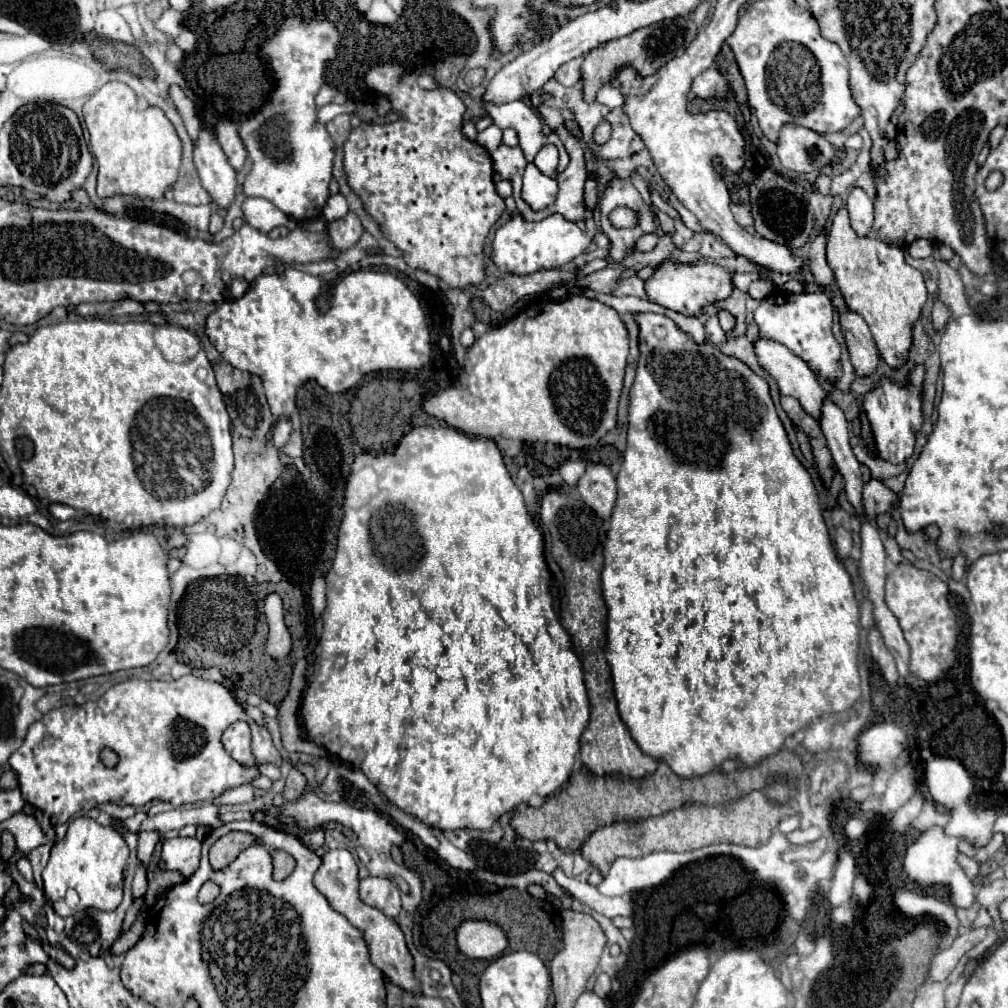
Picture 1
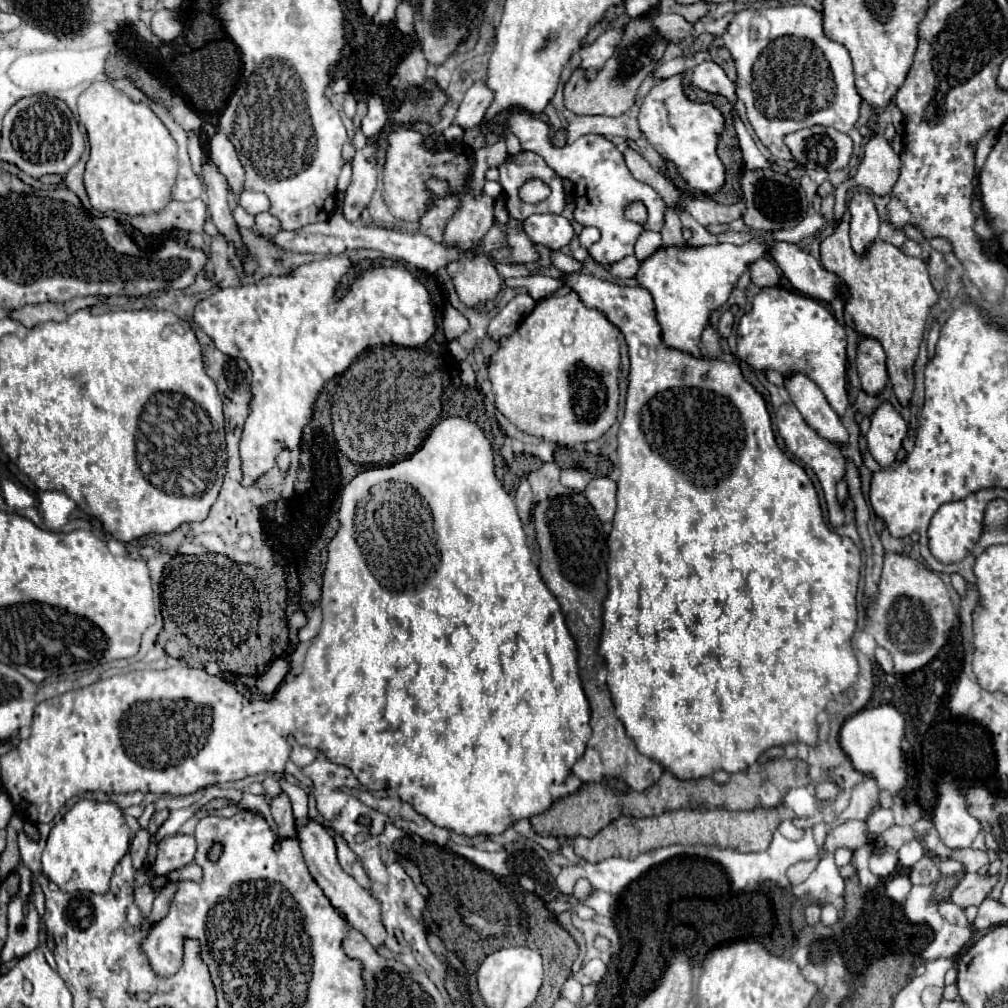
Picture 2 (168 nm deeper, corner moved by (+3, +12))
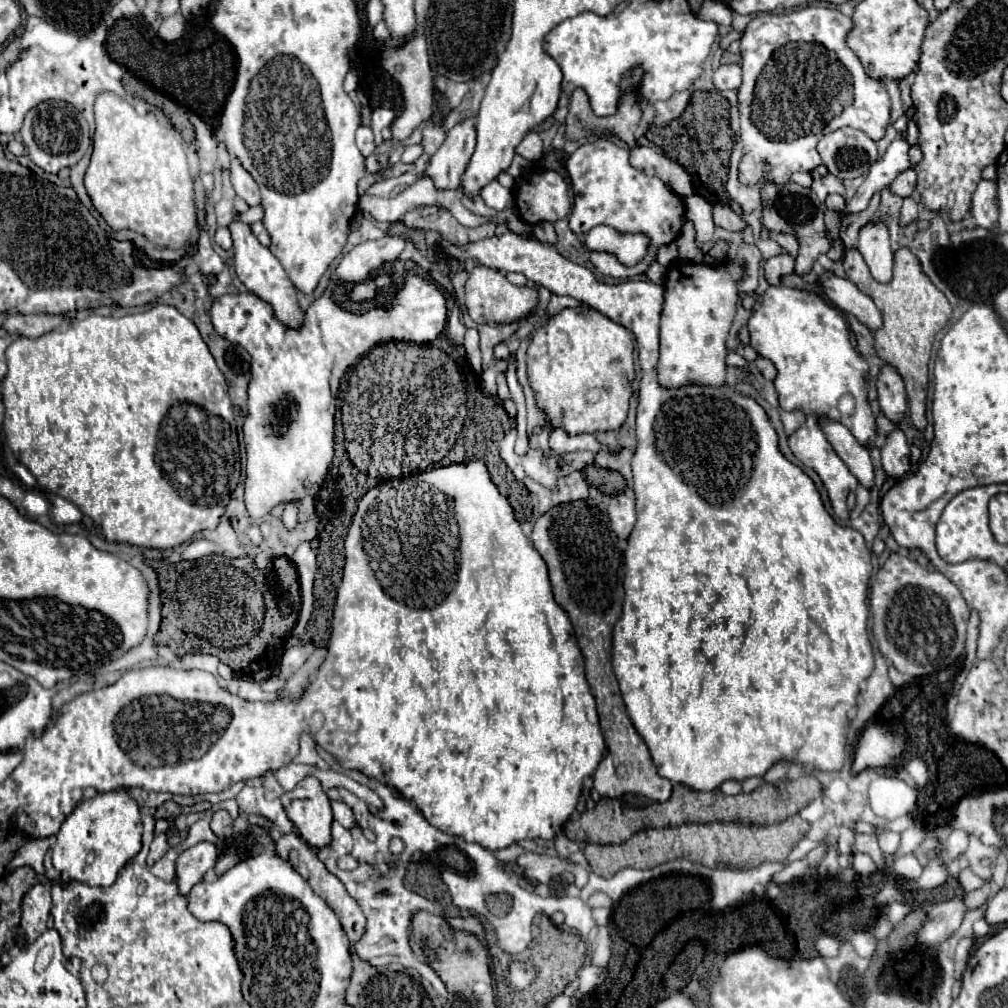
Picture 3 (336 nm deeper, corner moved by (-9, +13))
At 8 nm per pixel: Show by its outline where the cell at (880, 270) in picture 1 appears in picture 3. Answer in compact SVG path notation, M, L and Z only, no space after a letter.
M900 247L894 253L894 277L890 283L878 283L870 275L858 249L846 249L844 269L846 269L846 277L854 281L866 295L870 295L882 313L882 327L872 331L874 349L882 361L894 365L896 371L902 375L906 383L906 393L908 393L908 415L912 423L920 431L924 431L928 361L930 361L932 341L934 341L934 335L948 323L952 307L946 295L924 273L918 257L908 247Z

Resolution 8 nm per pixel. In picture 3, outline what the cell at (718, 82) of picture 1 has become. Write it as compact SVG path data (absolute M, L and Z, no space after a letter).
M720 65L714 71L714 87L718 91L738 89L742 85L742 69L738 65Z

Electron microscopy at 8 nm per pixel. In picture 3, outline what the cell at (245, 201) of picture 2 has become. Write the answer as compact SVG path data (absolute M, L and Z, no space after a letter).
M262 203L260 205L256 205L256 207L250 207L246 213L242 213L242 215L238 215L242 221L246 221L246 223L254 223L254 221L260 221L262 217L264 217L264 207L262 207Z

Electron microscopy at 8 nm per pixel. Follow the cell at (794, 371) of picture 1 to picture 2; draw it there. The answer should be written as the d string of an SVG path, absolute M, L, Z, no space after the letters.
M794 374L786 378L784 384L792 396L794 406L812 430L816 430L824 440L830 440L838 448L848 446L848 432L840 416L834 414L820 388L808 376Z

